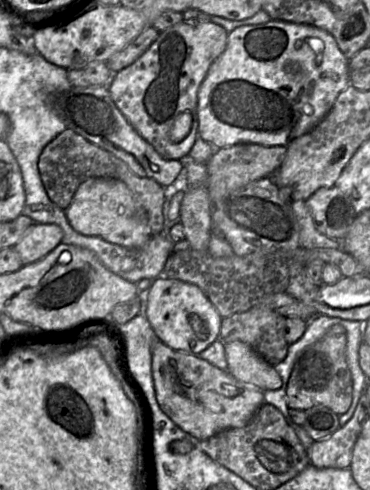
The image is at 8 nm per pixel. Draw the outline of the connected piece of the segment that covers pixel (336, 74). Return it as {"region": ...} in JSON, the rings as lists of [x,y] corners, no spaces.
{"region":[[[281,20],[246,25],[228,32],[223,53],[210,65],[198,90],[198,137],[215,148],[239,143],[285,146],[311,131],[349,85],[349,60],[327,31]]]}

